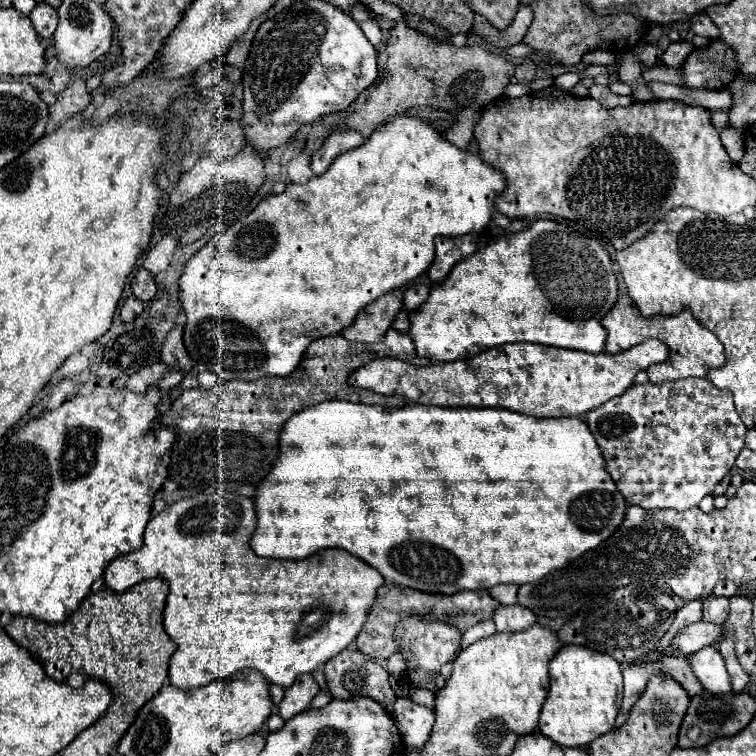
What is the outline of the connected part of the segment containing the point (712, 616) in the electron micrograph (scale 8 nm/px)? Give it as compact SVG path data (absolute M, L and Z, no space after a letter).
M709 596L703 602L703 620L713 622L713 624L723 624L729 616L729 598L719 598L719 596Z

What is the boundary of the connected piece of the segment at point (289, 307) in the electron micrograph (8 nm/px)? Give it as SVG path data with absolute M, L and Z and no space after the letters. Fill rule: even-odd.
M395 116L389 124L385 124L381 130L375 130L371 138L361 144L359 148L353 148L351 152L345 152L335 158L331 168L323 176L313 176L305 186L301 184L287 184L287 188L281 194L271 194L265 200L257 204L257 208L241 218L239 222L231 224L225 232L211 238L205 248L201 248L185 266L183 276L179 280L179 302L181 310L187 316L185 324L185 348L189 356L197 362L209 368L213 374L217 374L219 380L257 380L265 376L285 376L295 370L295 364L303 358L301 354L307 350L307 344L311 340L317 340L319 336L339 334L347 324L353 324L359 308L363 304L405 286L419 274L423 274L435 256L435 236L465 236L469 232L483 230L491 220L491 206L495 196L503 192L505 178L501 172L491 170L491 166L483 164L477 154L463 152L455 148L451 142L443 140L441 134L425 120L411 118L411 116ZM219 320L231 320L241 324L243 328L219 328Z

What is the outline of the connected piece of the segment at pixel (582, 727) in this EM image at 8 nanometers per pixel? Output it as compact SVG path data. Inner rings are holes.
M561 646L549 662L549 684L539 720L543 736L561 748L579 748L613 730L623 694L621 666L615 658L583 646Z

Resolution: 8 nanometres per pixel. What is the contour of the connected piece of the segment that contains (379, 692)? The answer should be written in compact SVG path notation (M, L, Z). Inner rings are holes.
M345 648L343 652L339 652L339 656L333 656L325 668L323 668L327 686L331 690L333 698L339 700L353 700L359 696L369 696L375 702L379 702L387 712L391 712L397 696L393 692L393 688L389 686L389 674L385 668L381 668L377 662L373 662L373 658L369 658L367 654L353 650L353 648Z

